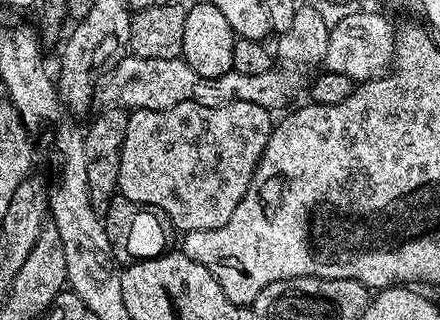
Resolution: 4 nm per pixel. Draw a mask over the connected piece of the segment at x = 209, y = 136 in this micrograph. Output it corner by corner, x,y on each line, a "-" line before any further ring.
185,102
184,104
176,104
172,108
164,108
163,110
134,110
130,114
128,132
124,136
124,144
120,152
118,194
133,202
139,202
142,206
153,208
159,215
165,216
168,219
169,225
173,229
175,226
179,232
220,228
220,224
228,224
228,220
232,217
232,212
236,212
236,204
240,204
240,200
244,200
244,192
248,192
250,181
256,172
260,156
268,144
268,136
271,129
271,111
265,110
260,104
248,104
247,102
233,102
223,106
205,106
195,102

